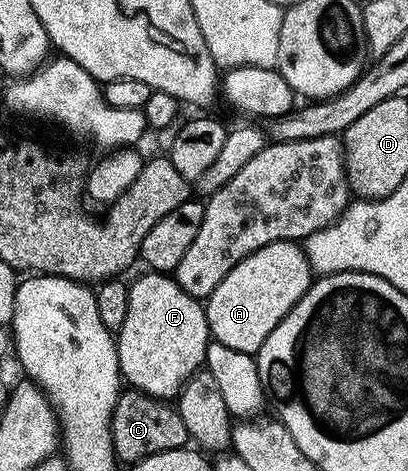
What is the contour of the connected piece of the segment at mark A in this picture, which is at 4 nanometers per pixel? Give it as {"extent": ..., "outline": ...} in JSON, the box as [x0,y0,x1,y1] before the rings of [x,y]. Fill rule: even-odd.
{"extent":[205,239,312,355],"outline":[[[286,239],[257,249],[239,262],[205,301],[210,338],[229,345],[229,349],[255,355],[289,309],[301,301],[312,282],[311,262],[298,242]]]}

